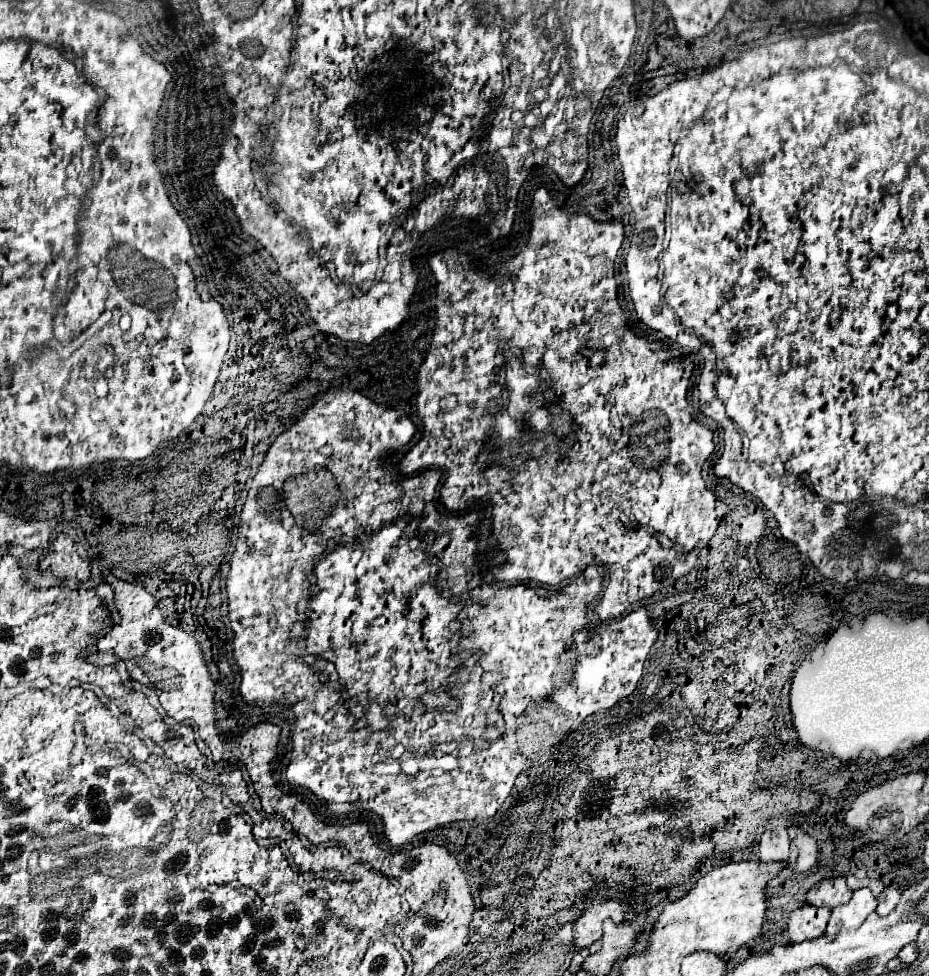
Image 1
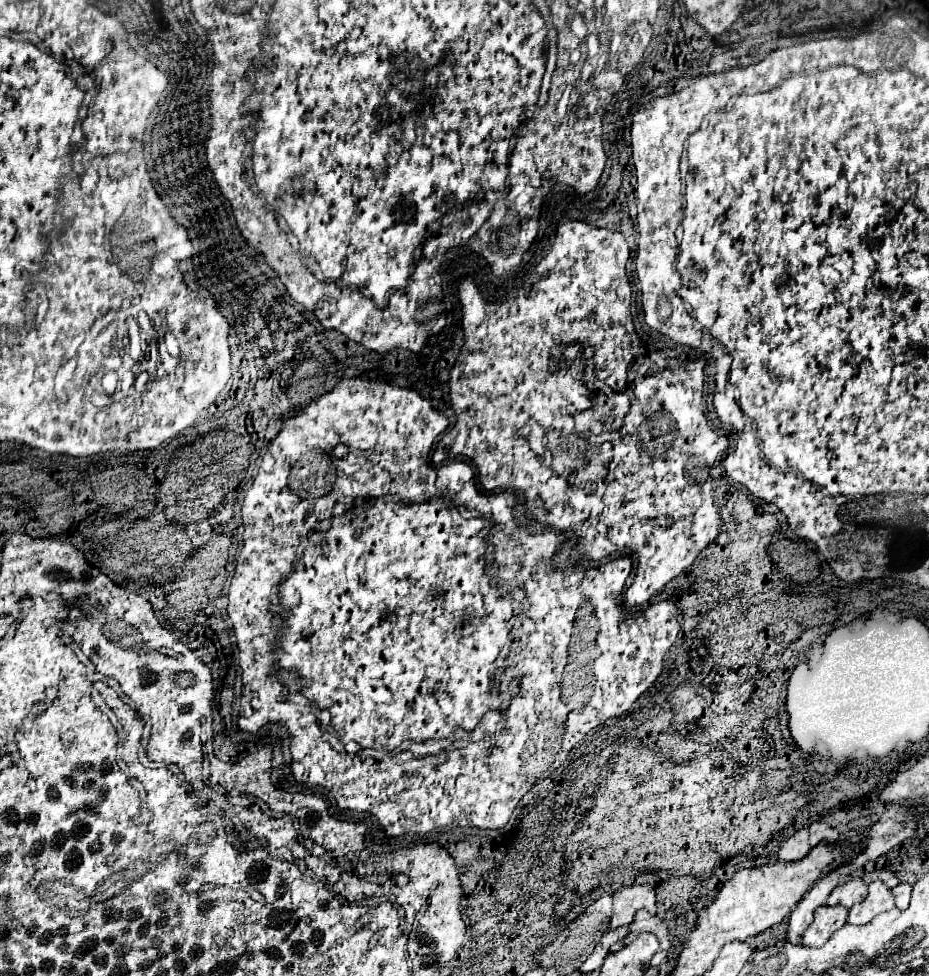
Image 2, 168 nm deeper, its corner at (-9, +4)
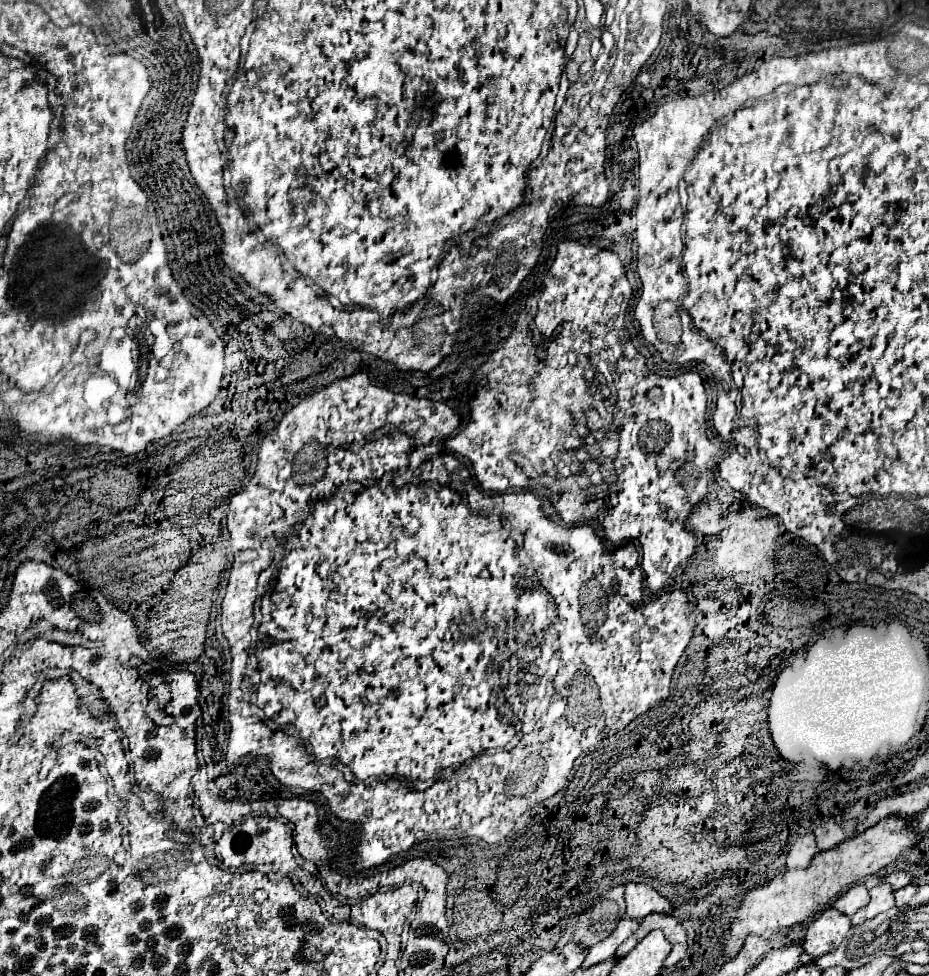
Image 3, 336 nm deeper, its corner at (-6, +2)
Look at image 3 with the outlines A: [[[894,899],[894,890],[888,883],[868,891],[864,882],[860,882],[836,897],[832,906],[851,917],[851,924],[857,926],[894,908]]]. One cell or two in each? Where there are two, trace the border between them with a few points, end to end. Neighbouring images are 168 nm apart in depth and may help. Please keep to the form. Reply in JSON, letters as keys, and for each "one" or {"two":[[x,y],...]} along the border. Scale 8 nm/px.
{"A":{"two":[[869,891],[870,898],[868,901],[851,917]]}}

